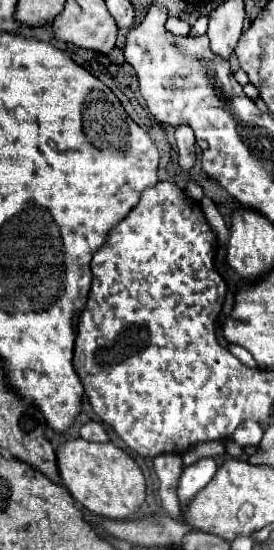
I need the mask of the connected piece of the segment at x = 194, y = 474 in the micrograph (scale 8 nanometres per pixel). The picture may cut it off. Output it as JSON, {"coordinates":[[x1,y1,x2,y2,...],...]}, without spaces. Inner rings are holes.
{"coordinates":[[203,457,193,465,185,467,179,481,179,501,187,503,199,489,203,489,213,479,215,473,217,473,217,463,213,457]]}

